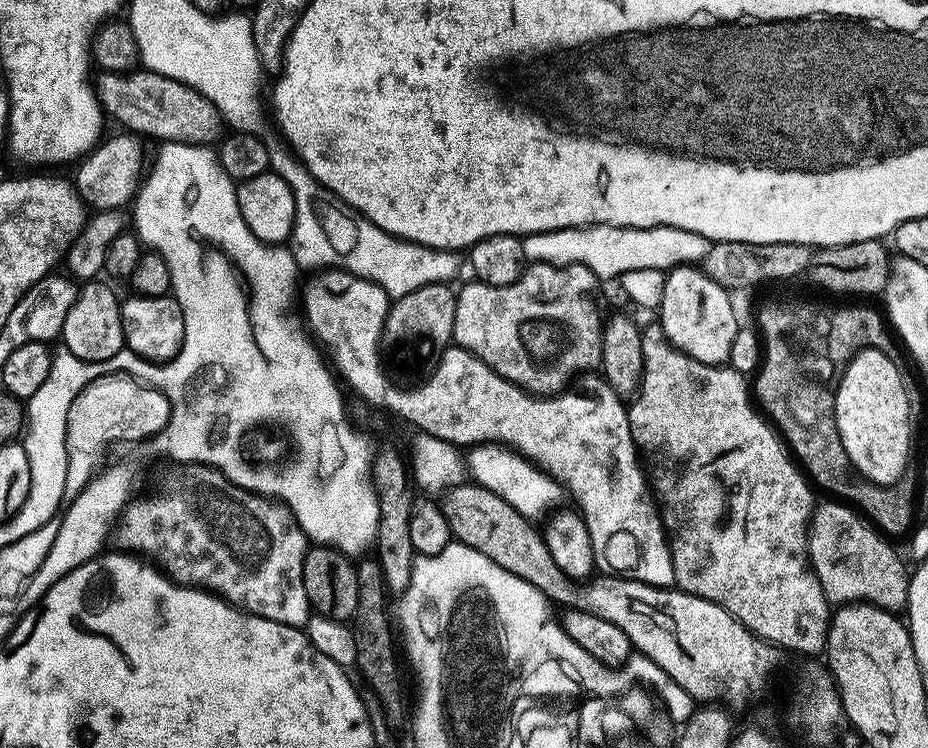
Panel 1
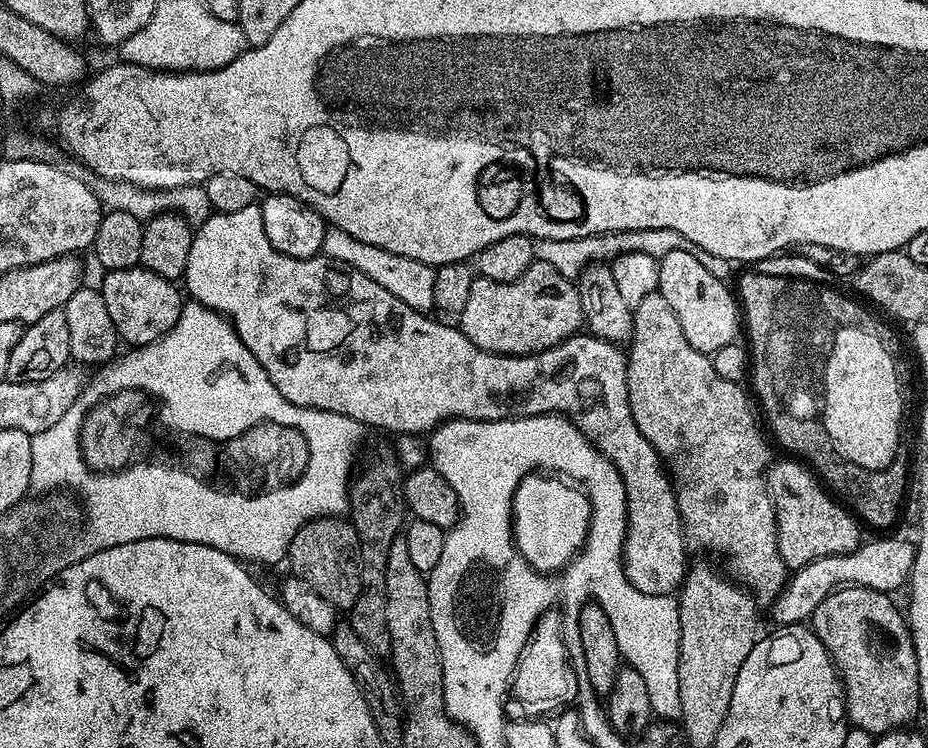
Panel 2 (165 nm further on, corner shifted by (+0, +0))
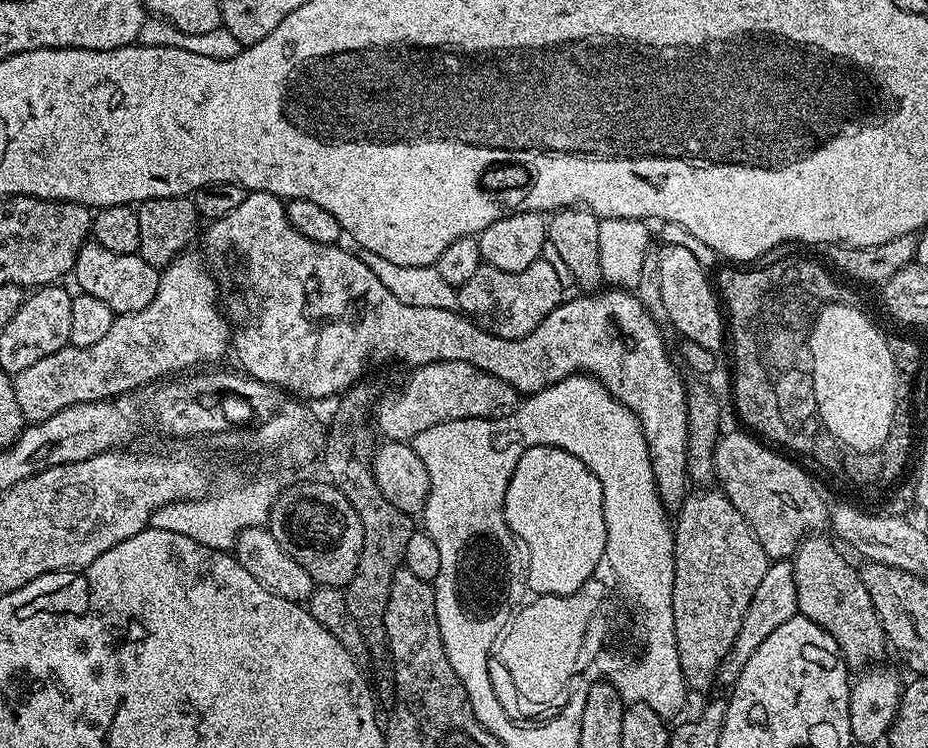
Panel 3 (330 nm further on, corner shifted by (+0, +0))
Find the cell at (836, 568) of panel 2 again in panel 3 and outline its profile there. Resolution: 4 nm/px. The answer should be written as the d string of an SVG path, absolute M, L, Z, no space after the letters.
M791 559L773 560L769 563L766 574L762 574L762 582L758 582L758 590L754 590L754 598L750 598L750 606L746 606L738 638L734 638L734 646L730 646L726 658L722 658L716 671L717 681L721 685L735 684L738 674L742 674L742 666L746 666L746 658L750 658L750 654L754 654L754 650L758 650L758 646L762 646L762 642L766 642L766 638L770 638L770 634L774 634L774 630L782 626L782 622L797 615L795 573Z

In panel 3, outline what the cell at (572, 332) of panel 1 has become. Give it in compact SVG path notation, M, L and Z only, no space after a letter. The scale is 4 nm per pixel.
M542 259L536 260L521 272L503 272L481 263L474 275L456 293L459 311L482 330L498 338L517 340L537 328L565 299L566 290L558 282L557 271Z

